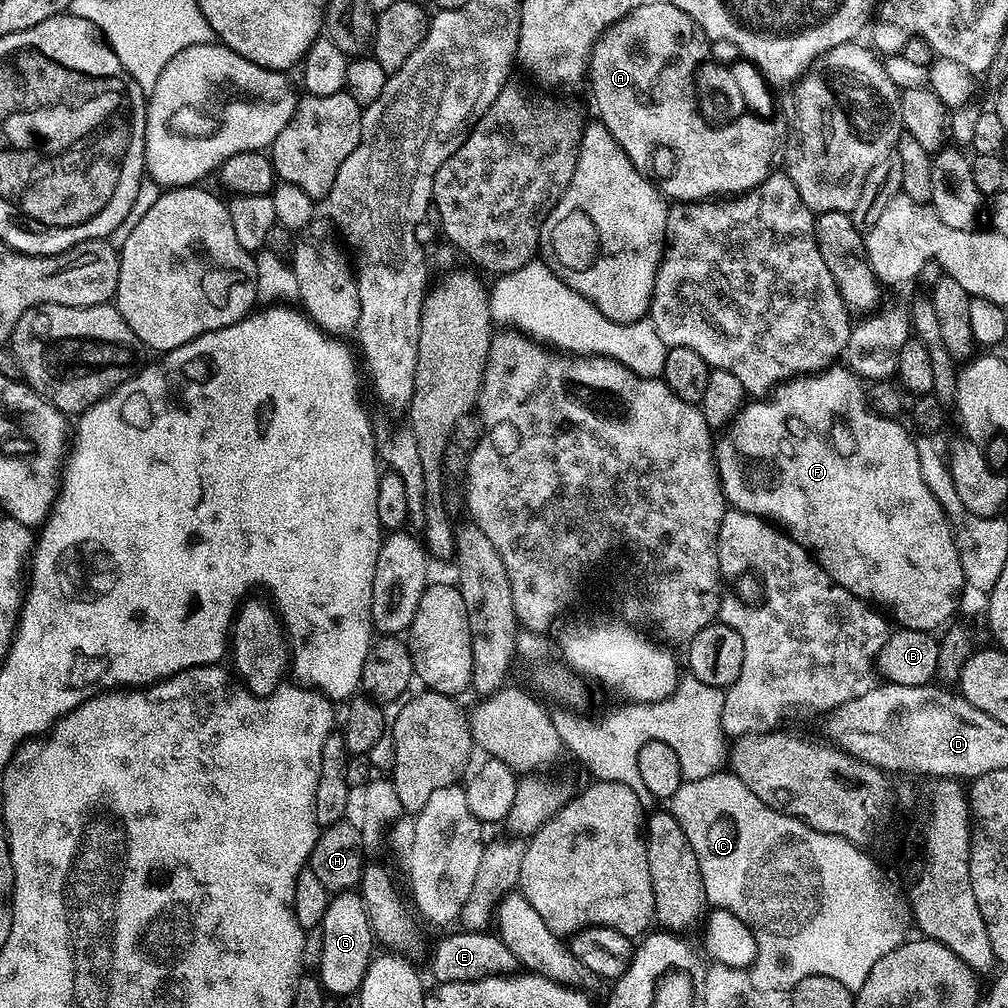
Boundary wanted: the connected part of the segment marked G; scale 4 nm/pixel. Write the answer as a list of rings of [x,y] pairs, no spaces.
[[[359,891],[337,892],[326,906],[326,914],[319,928],[322,930],[322,954],[318,965],[320,985],[329,997],[355,997],[366,977],[367,968],[374,957],[372,923],[364,909]]]

